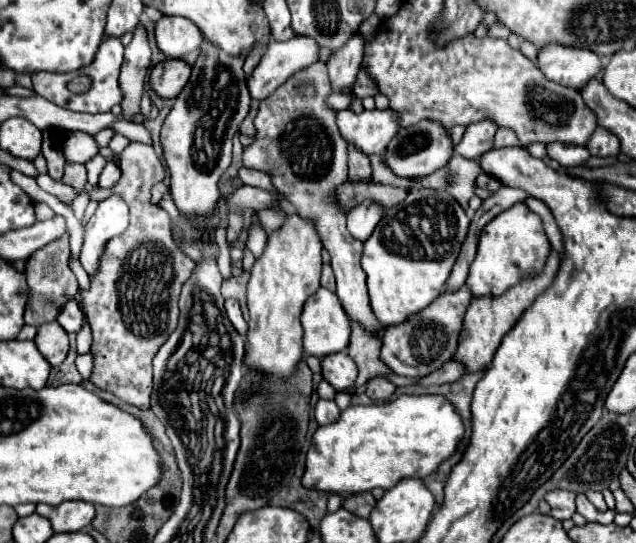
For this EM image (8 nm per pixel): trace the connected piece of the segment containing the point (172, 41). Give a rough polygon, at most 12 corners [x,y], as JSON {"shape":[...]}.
{"shape":[[161,17],[157,47],[183,57],[203,43],[203,33],[185,17]]}

